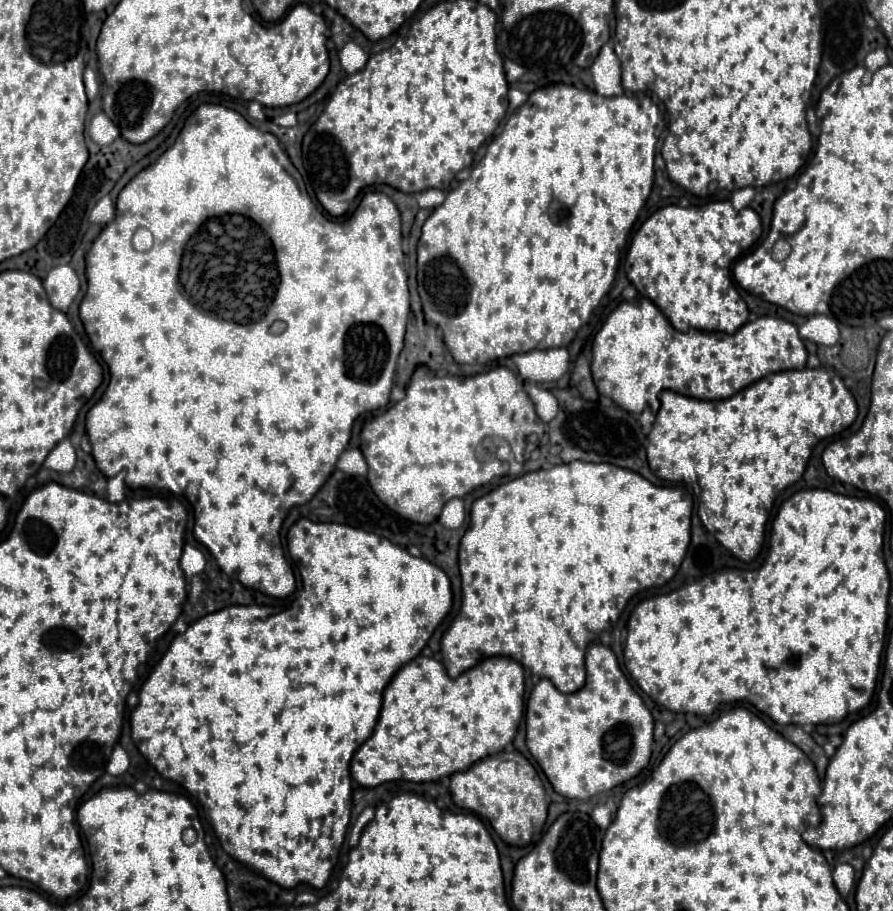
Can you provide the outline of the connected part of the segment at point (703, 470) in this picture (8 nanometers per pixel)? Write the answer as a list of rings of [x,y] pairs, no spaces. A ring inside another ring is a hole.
[[[822,367],[766,375],[724,401],[700,401],[664,390],[660,403],[656,421],[648,433],[646,453],[650,469],[658,479],[684,483],[697,490],[698,516],[702,524],[742,561],[754,561],[758,557],[774,501],[786,487],[802,477],[812,449],[822,439],[848,429],[856,419],[856,401],[852,393],[832,369]]]

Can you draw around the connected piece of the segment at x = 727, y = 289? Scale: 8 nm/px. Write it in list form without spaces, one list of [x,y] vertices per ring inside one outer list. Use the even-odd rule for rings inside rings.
[[[716,201],[704,207],[664,207],[644,221],[632,237],[626,255],[626,275],[642,297],[648,297],[678,331],[720,331],[736,333],[748,321],[748,307],[732,281],[734,261],[752,249],[762,235],[760,217],[754,209],[746,207],[736,211],[730,201]]]

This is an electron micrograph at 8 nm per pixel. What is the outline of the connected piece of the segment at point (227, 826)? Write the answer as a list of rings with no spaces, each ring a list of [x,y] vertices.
[[[300,519],[288,533],[288,551],[292,561],[298,565],[302,577],[302,589],[294,595],[294,601],[282,613],[262,617],[260,607],[254,605],[232,605],[222,611],[210,613],[196,623],[192,623],[186,633],[178,635],[168,653],[160,659],[148,681],[140,689],[140,703],[132,711],[132,739],[138,751],[156,767],[164,779],[172,779],[186,787],[186,791],[202,803],[210,815],[210,823],[220,839],[222,849],[240,863],[250,865],[266,879],[278,883],[284,889],[296,889],[298,885],[308,885],[312,889],[322,889],[330,879],[334,865],[338,863],[338,853],[350,823],[352,809],[352,777],[350,759],[354,751],[372,735],[382,709],[382,693],[394,673],[416,659],[432,637],[434,629],[450,613],[452,589],[446,573],[426,559],[412,557],[406,549],[392,545],[388,539],[380,539],[374,533],[354,529],[340,523],[312,523]]]

